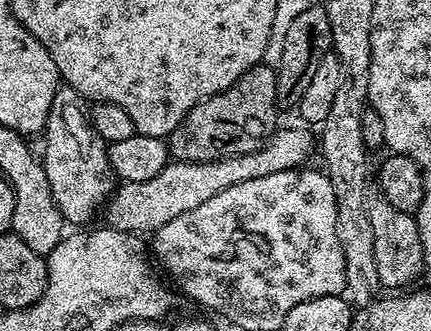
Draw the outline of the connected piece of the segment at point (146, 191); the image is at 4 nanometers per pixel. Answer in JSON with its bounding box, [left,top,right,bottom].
[105,127,316,234]

